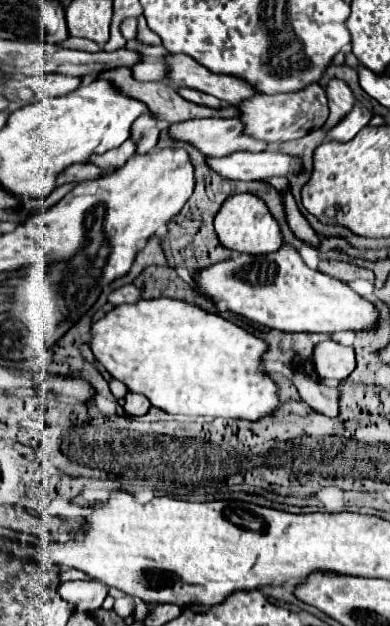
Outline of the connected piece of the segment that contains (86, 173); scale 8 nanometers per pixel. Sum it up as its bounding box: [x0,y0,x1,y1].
[57,165,101,185]

